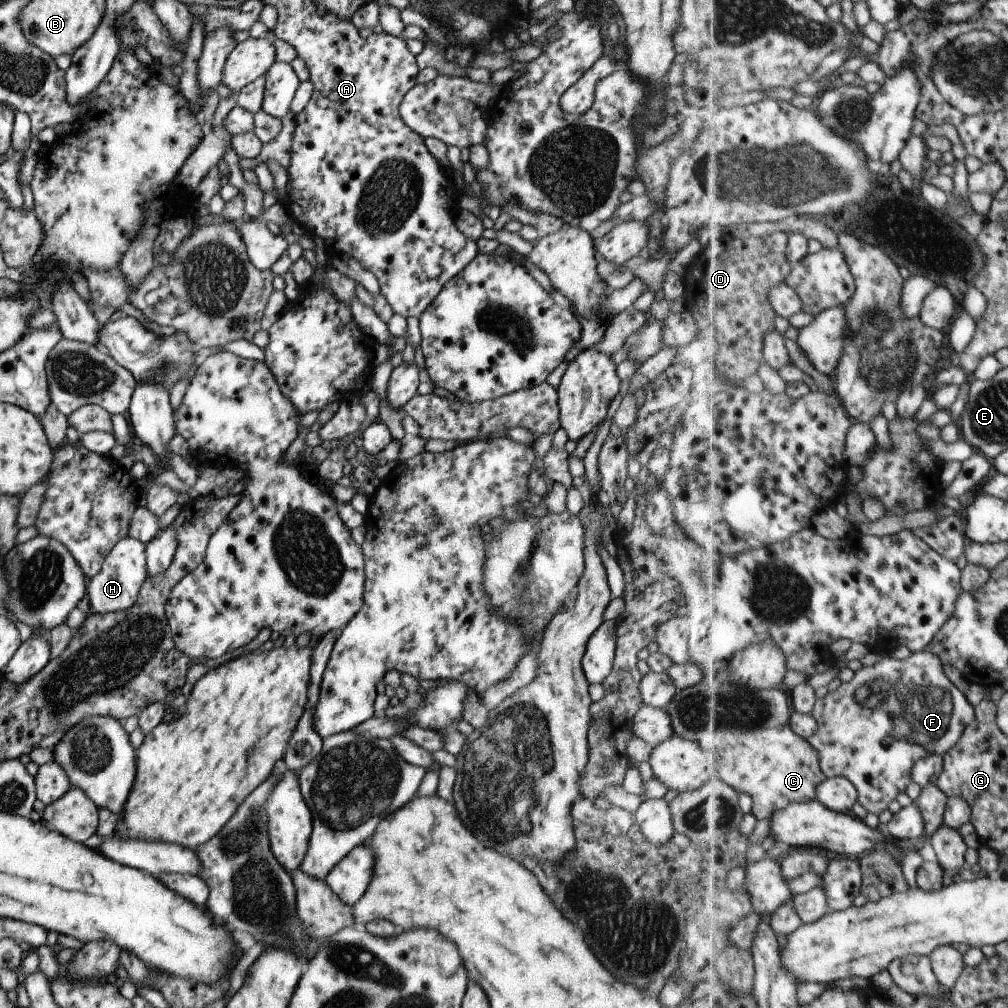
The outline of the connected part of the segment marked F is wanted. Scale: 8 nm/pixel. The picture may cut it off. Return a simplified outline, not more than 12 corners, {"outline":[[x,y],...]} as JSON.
{"outline":[[929,648],[817,699],[809,741],[877,816],[976,719]]}

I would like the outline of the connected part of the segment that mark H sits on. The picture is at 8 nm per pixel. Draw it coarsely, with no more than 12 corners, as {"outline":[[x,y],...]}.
{"outline":[[129,536],[85,588],[89,614],[133,606],[147,577],[144,544]]}

